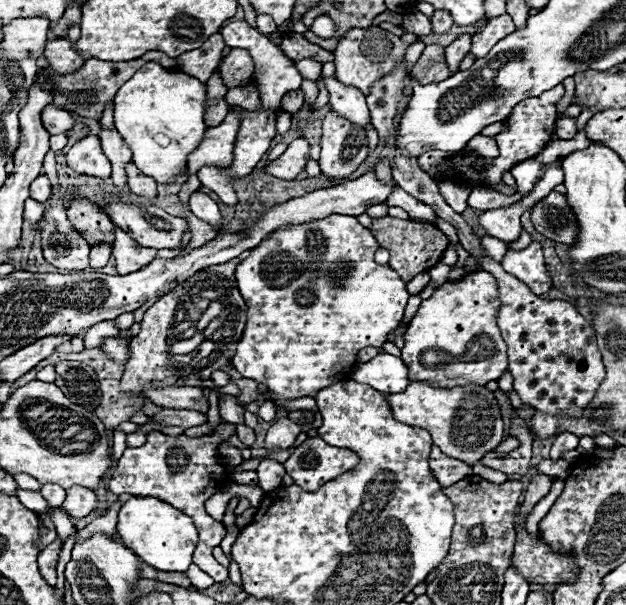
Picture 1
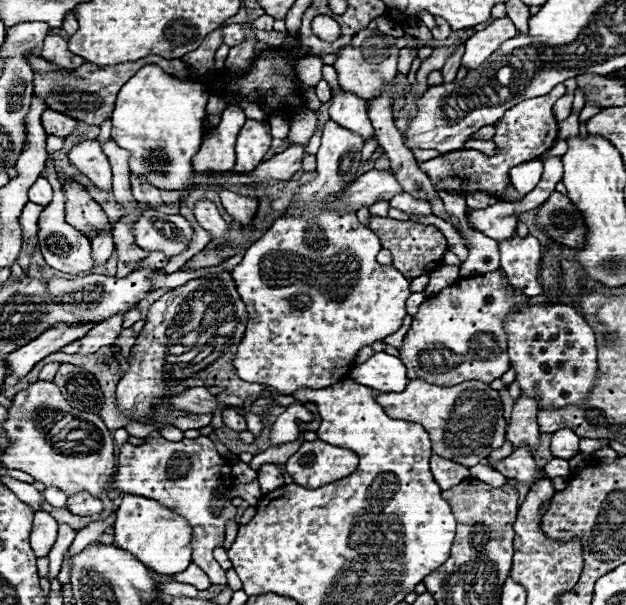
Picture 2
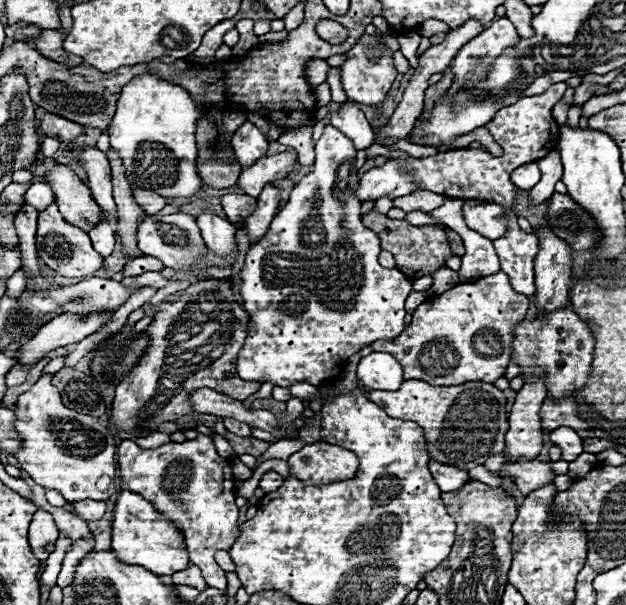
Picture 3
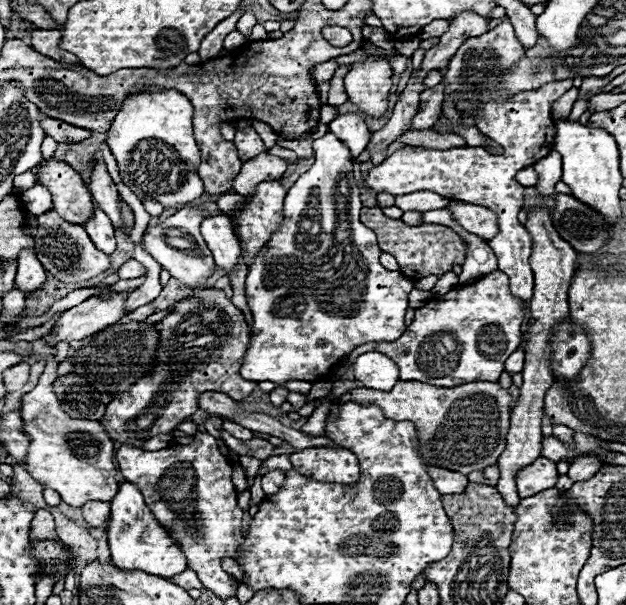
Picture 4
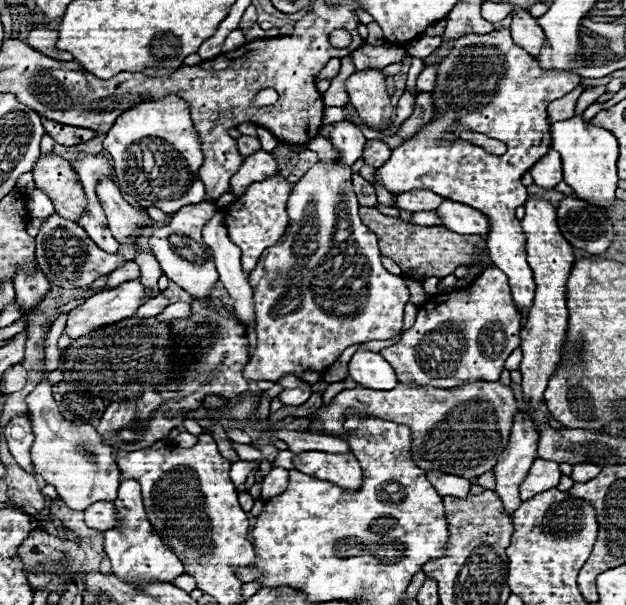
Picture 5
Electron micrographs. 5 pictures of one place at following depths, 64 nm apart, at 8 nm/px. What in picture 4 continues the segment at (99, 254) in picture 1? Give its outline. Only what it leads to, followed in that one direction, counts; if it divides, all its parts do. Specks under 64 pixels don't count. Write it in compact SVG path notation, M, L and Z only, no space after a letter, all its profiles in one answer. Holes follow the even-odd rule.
M96 206L92 218L88 218L88 222L84 224L88 236L92 238L92 242L96 244L98 250L112 254L116 250L116 236L114 236L114 228L108 220L108 216Z

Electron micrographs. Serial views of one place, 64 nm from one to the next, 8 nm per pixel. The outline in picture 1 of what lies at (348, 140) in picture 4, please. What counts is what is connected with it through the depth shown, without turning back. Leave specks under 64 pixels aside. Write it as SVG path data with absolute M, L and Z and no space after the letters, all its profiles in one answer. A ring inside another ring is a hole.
M334 76L324 78L324 84L330 92L330 106L338 116L348 118L352 124L366 128L370 122L366 96L358 88L350 88L342 82L338 82Z

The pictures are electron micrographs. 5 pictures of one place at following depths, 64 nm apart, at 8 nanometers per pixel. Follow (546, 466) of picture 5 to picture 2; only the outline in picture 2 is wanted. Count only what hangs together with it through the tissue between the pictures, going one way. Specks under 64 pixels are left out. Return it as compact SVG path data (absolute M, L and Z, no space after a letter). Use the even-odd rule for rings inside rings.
M518 448L502 462L496 462L494 470L504 474L506 478L516 480L518 484L526 484L528 488L530 488L530 484L536 484L536 480L546 476L542 472L542 468L538 468L536 460L532 458L532 454L526 448Z

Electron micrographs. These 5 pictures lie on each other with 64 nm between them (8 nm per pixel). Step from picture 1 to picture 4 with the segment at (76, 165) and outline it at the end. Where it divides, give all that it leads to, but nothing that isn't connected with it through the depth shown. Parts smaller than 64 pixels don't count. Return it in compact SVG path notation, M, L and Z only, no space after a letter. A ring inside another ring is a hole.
M96 156L96 160L98 160L98 164L96 164L96 170L92 174L92 182L90 182L92 198L108 214L114 230L122 232L124 220L122 220L122 212L120 212L120 196L118 196L118 190L116 190L116 184L108 176L104 160L100 156Z

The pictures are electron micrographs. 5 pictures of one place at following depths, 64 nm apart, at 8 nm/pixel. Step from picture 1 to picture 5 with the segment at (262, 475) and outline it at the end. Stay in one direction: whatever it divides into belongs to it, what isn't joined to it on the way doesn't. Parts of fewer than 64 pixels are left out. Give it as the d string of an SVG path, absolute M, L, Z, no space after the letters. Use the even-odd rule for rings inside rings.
M272 468L268 476L262 480L262 500L268 502L272 496L280 496L288 488L288 470L286 468Z

